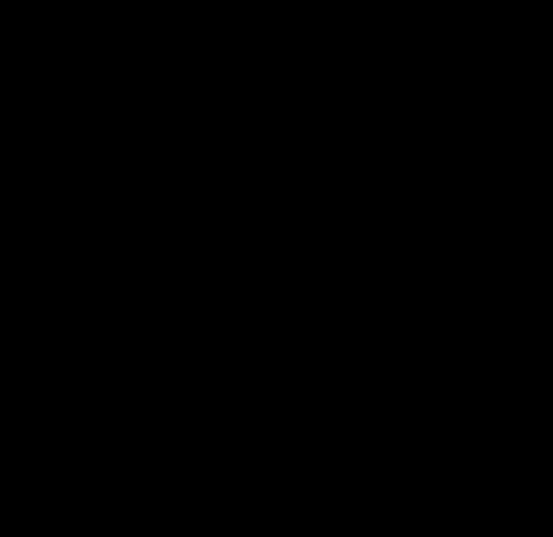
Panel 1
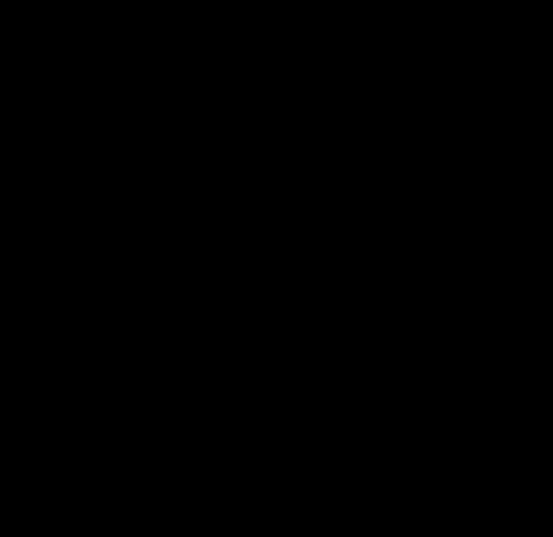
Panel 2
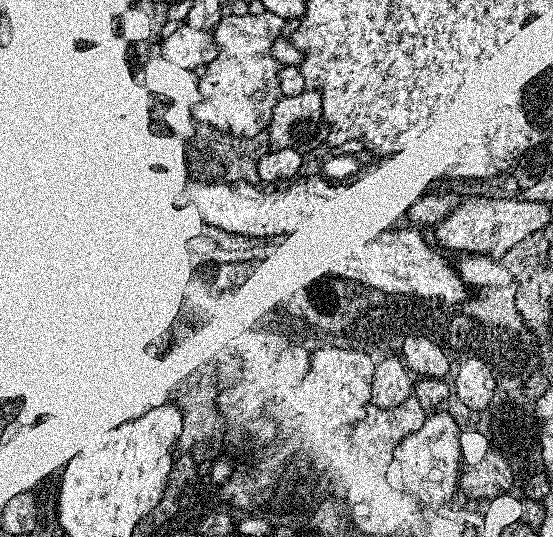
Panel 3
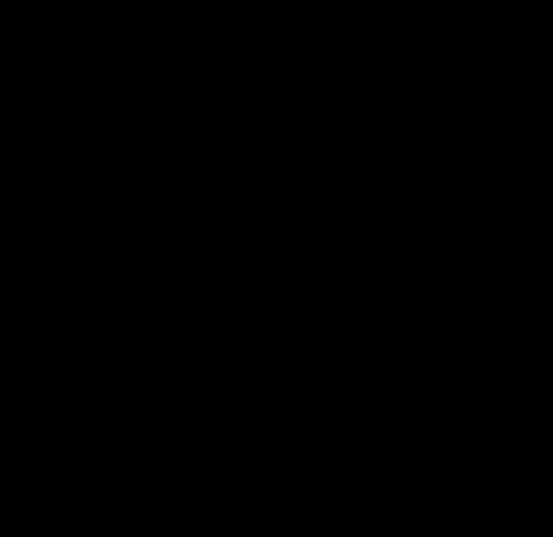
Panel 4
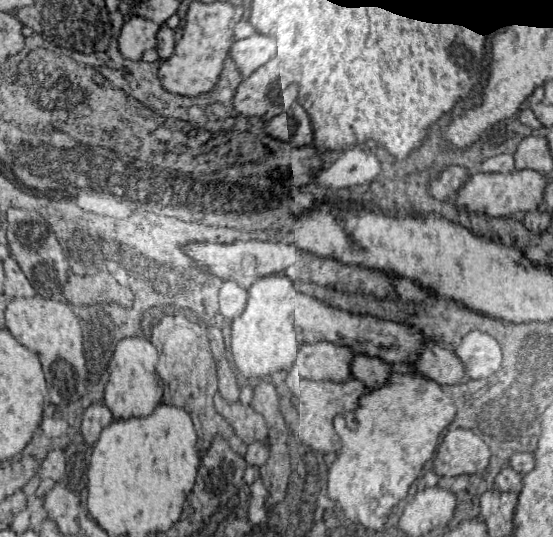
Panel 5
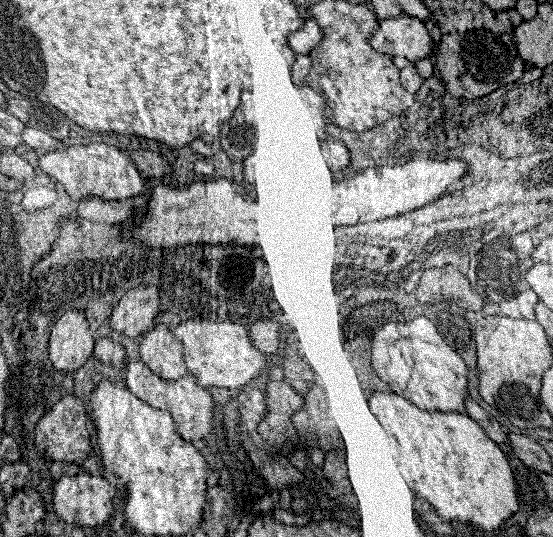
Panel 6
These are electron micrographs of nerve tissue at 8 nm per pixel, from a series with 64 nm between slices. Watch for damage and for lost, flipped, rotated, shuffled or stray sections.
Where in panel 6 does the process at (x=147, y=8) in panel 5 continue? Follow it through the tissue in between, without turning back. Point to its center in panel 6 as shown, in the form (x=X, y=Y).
(x=386, y=6)

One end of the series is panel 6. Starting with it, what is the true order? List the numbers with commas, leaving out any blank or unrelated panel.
6, 3, 5

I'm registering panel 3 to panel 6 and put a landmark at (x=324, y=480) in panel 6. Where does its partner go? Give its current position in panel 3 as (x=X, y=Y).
(x=192, y=488)

